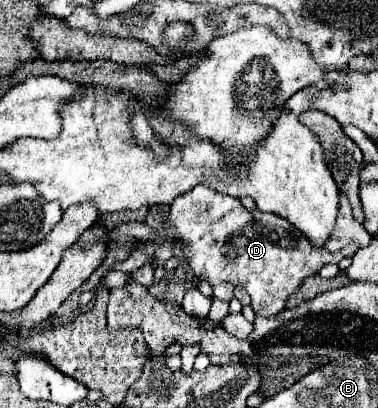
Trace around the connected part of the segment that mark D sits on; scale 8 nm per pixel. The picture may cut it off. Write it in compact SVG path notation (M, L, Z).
M204 184L194 186L170 204L164 228L170 240L182 244L182 256L196 278L212 286L230 282L246 290L256 316L278 314L304 278L318 274L326 264L338 264L342 256L352 256L358 250L348 246L342 252L330 254L326 248L314 248L288 220L270 212L250 212L238 198L214 192Z

